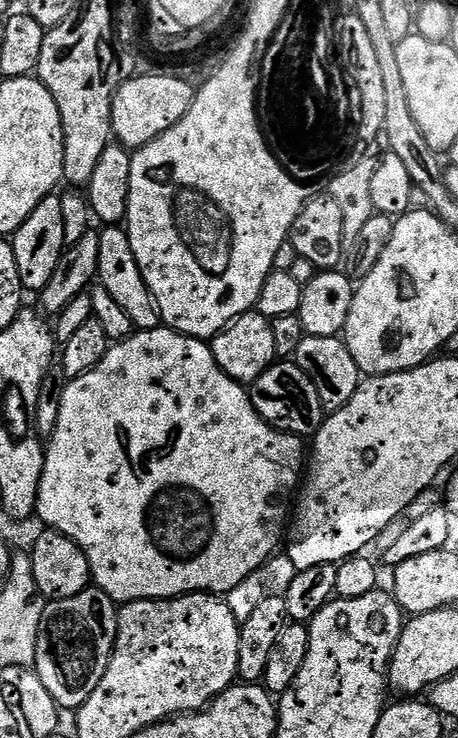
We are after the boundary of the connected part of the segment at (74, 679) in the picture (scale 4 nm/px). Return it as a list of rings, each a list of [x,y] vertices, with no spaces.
[[[95,586],[83,588],[74,598],[45,603],[34,672],[61,709],[81,708],[86,698],[98,690],[98,682],[102,682],[102,674],[106,674],[116,645],[117,615],[117,601]]]

